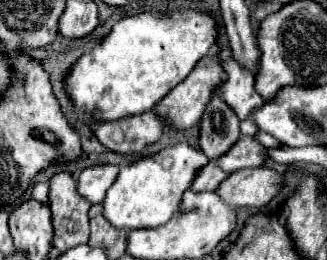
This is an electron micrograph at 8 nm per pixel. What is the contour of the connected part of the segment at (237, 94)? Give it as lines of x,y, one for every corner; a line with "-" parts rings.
232,54
220,64
226,72
226,80
220,86
220,96
238,114
238,118
244,120
260,106
260,102
264,102
254,88
254,74
248,74
248,70
244,70

